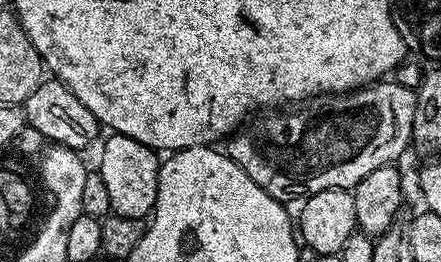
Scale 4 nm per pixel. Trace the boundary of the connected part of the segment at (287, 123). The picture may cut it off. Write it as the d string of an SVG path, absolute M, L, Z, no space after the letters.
M392 81L373 82L371 86L360 86L346 94L320 94L287 112L257 113L227 139L226 153L250 180L254 180L254 184L258 184L258 188L262 188L262 192L285 204L291 203L291 198L303 200L327 190L352 190L362 176L370 176L374 168L393 165L400 160L396 158L403 156L404 149L413 145L416 92L411 85Z

